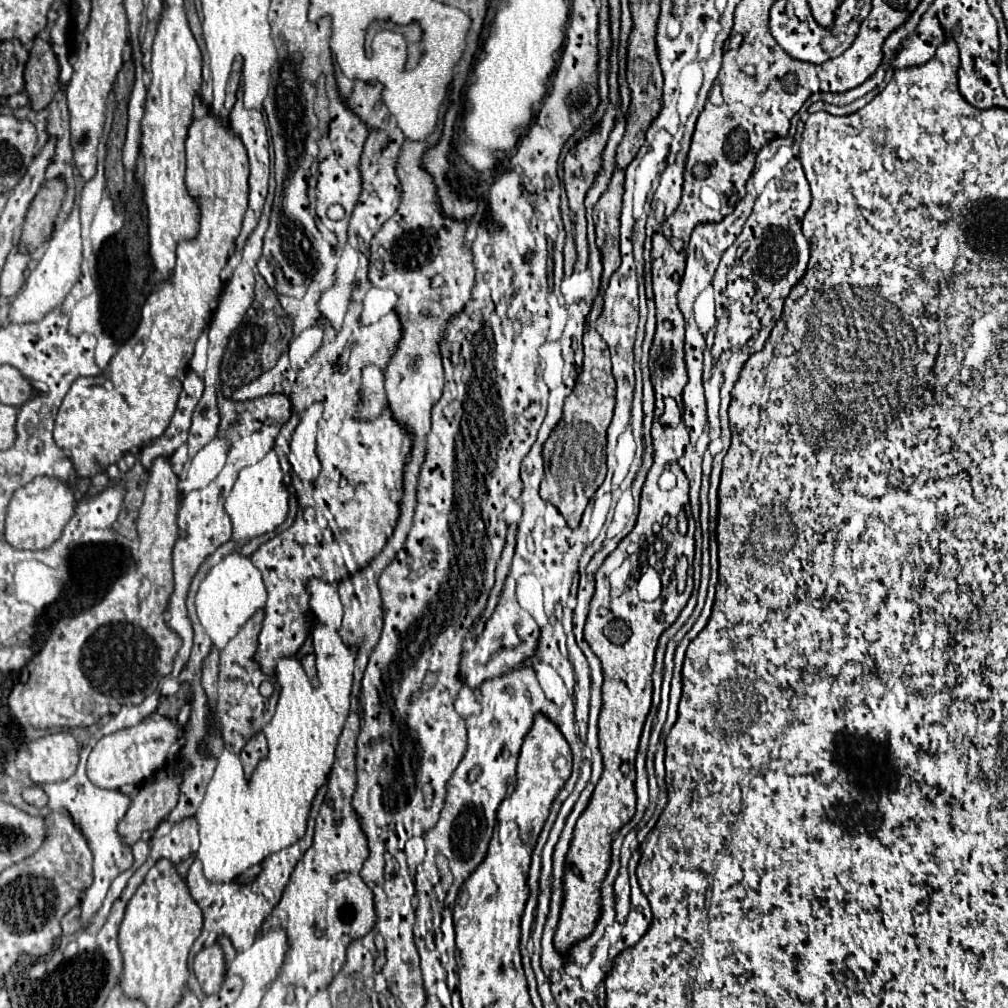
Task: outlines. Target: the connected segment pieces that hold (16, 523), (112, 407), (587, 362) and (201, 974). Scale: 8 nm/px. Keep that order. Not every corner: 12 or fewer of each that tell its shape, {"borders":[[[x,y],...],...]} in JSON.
{"borders":[[[35,477],[5,519],[15,549],[47,549],[75,515],[67,481]],[[193,119],[187,189],[177,245],[111,371],[77,379],[55,443],[93,477],[157,439],[249,195],[247,151]],[[591,325],[583,371],[543,445],[541,499],[571,529],[605,481],[615,407]],[[219,943],[205,947],[193,971],[207,995],[225,981],[225,955]]]}

